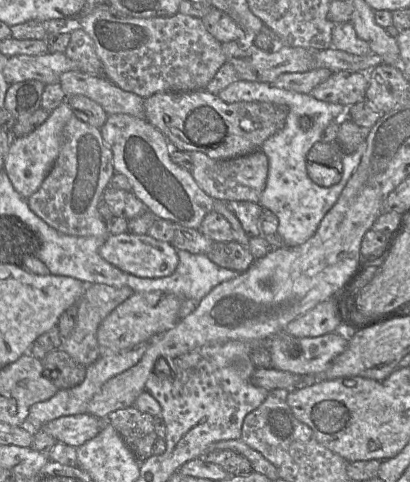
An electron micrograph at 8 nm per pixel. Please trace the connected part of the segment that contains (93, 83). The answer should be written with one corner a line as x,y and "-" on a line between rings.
68,71
60,76
59,83
67,96
83,95
97,102
107,115
127,114
145,118
144,98
122,90
104,76
83,71

